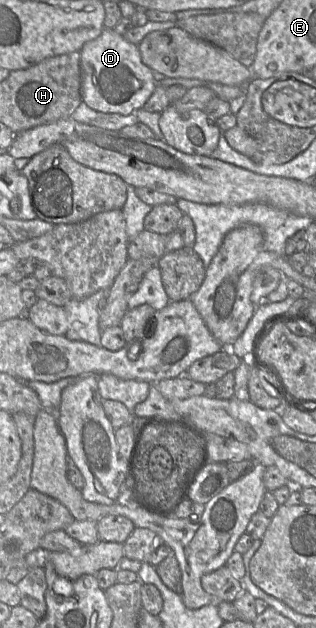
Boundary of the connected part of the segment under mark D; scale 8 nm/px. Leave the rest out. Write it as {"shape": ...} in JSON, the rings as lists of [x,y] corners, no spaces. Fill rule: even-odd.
{"shape":[[[104,28],[97,38],[82,46],[80,49],[80,69],[82,101],[91,109],[103,113],[133,114],[136,110],[144,107],[159,83],[156,74],[142,62],[138,46],[126,41],[112,28]]]}

